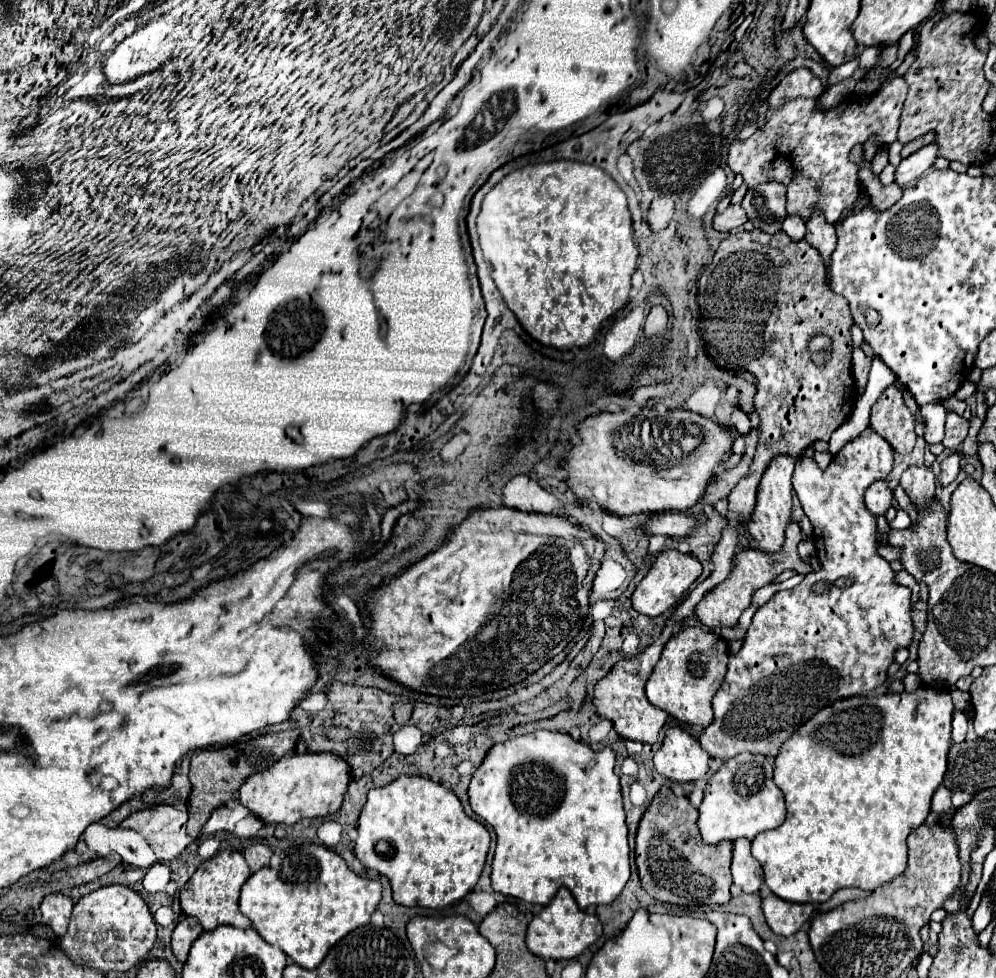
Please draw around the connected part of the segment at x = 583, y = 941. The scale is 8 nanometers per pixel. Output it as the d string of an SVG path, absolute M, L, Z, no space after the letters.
M559 888L555 898L537 914L529 928L527 928L527 948L541 958L553 958L553 960L571 960L577 958L587 946L591 946L599 936L603 928L597 916L587 914L579 910L573 894L567 888Z

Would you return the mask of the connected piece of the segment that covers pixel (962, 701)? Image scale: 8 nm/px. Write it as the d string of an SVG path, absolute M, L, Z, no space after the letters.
M955 688L955 690L951 690L949 694L951 694L951 698L953 698L953 706L955 706L955 710L965 710L965 708L969 708L969 704L971 704L971 700L969 700L969 692L963 692L963 690Z

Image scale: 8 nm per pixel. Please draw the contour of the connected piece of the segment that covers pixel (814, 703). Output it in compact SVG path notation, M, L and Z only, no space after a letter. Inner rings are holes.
M871 426L865 428L855 440L845 444L825 470L821 470L815 460L807 456L797 458L793 490L797 492L801 506L813 524L813 538L817 556L821 560L821 570L807 574L799 586L781 590L767 604L763 604L753 616L743 640L743 648L729 656L725 682L713 696L715 718L699 736L701 748L705 748L711 758L727 762L739 752L775 758L783 742L789 740L795 730L811 720L811 716L815 716L821 708L881 686L887 680L887 668L893 662L895 650L911 644L915 632L911 616L911 590L895 582L895 570L877 554L877 516L871 516L863 504L865 490L875 480L887 478L891 466L893 448ZM837 578L851 578L853 584L847 588L833 586L825 594L811 592L811 586L817 580L835 582Z

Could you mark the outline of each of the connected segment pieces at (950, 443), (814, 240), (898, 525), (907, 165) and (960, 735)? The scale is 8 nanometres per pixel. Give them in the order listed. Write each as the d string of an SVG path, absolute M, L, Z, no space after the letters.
M948 412L945 423L945 435L942 444L945 448L955 448L963 442L969 432L969 420Z
M813 210L811 218L805 222L807 226L807 234L805 234L805 240L815 246L819 250L819 254L823 256L823 260L827 262L829 260L829 254L831 250L835 248L835 226L833 224L827 224L823 212L819 210Z
M893 500L893 506L897 506L896 517L889 523L891 529L906 529L911 526L911 520L908 514L902 509L899 508L899 504Z
M935 142L913 152L909 158L901 160L901 164L897 166L895 182L899 186L907 186L907 184L919 180L929 168L933 168L937 156L939 156L939 144L935 144Z
M955 712L953 714L953 742L963 742L967 736L969 728L969 718L965 712Z

